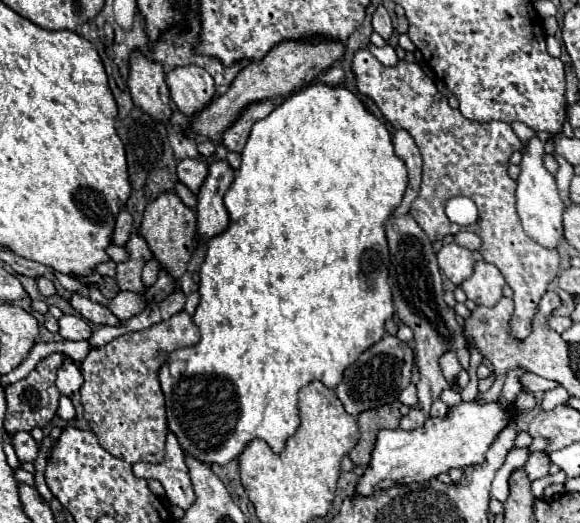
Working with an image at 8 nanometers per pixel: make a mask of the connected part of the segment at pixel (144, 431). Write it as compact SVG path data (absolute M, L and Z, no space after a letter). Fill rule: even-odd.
M185 311L175 313L171 319L151 325L137 333L125 333L103 347L89 351L81 363L85 383L81 385L81 405L91 431L97 435L99 445L113 457L127 463L159 463L163 459L167 419L165 397L158 373L171 351L199 343L199 327Z

